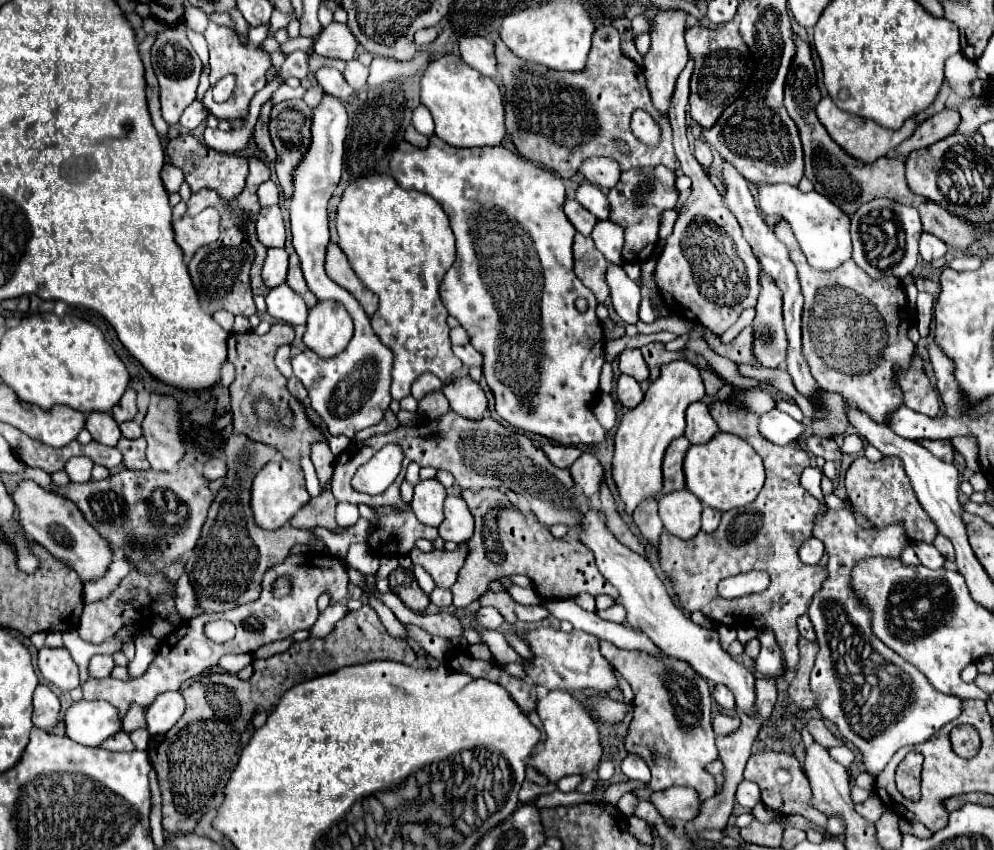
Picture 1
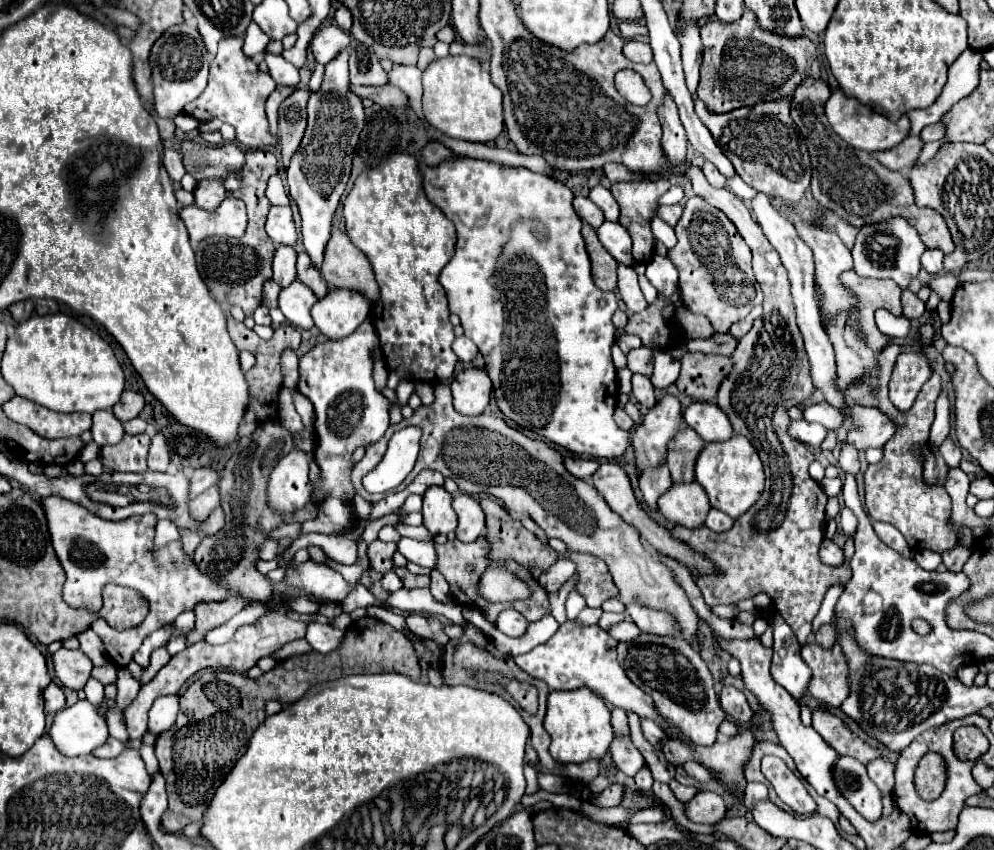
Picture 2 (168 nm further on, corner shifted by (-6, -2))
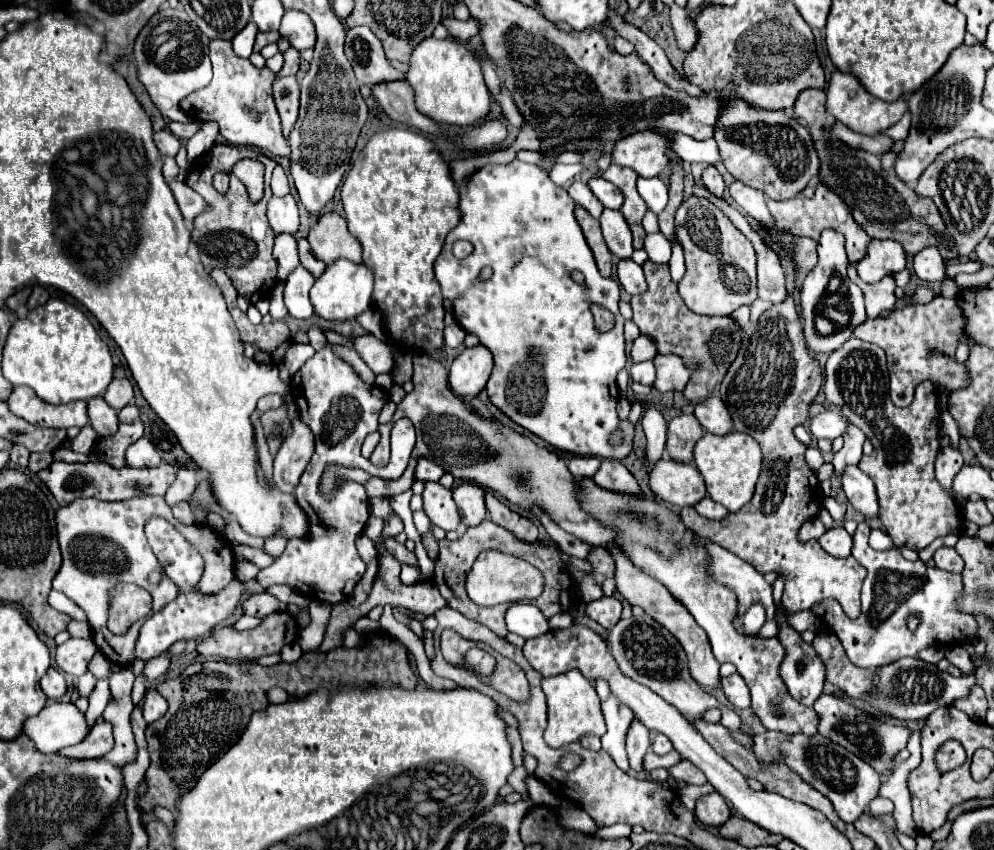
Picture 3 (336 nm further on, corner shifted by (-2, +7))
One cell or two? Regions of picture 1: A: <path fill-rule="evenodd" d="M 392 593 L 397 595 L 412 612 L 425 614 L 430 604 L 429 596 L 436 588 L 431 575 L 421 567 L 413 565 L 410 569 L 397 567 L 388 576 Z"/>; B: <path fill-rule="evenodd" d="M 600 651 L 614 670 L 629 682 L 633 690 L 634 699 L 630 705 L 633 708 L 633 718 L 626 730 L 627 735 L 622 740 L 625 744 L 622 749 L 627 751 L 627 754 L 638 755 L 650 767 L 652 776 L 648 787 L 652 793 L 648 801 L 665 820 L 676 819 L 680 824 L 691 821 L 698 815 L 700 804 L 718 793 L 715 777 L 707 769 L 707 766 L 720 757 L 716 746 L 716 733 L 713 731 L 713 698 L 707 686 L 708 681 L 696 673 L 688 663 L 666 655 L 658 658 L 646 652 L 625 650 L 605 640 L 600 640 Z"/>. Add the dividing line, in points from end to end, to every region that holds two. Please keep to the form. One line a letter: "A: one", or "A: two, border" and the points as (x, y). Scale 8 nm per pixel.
A: two, border (412, 567), (412, 574), (418, 586), (428, 596)
B: two, border (652, 791), (674, 785), (690, 786), (695, 791), (695, 795), (700, 803)

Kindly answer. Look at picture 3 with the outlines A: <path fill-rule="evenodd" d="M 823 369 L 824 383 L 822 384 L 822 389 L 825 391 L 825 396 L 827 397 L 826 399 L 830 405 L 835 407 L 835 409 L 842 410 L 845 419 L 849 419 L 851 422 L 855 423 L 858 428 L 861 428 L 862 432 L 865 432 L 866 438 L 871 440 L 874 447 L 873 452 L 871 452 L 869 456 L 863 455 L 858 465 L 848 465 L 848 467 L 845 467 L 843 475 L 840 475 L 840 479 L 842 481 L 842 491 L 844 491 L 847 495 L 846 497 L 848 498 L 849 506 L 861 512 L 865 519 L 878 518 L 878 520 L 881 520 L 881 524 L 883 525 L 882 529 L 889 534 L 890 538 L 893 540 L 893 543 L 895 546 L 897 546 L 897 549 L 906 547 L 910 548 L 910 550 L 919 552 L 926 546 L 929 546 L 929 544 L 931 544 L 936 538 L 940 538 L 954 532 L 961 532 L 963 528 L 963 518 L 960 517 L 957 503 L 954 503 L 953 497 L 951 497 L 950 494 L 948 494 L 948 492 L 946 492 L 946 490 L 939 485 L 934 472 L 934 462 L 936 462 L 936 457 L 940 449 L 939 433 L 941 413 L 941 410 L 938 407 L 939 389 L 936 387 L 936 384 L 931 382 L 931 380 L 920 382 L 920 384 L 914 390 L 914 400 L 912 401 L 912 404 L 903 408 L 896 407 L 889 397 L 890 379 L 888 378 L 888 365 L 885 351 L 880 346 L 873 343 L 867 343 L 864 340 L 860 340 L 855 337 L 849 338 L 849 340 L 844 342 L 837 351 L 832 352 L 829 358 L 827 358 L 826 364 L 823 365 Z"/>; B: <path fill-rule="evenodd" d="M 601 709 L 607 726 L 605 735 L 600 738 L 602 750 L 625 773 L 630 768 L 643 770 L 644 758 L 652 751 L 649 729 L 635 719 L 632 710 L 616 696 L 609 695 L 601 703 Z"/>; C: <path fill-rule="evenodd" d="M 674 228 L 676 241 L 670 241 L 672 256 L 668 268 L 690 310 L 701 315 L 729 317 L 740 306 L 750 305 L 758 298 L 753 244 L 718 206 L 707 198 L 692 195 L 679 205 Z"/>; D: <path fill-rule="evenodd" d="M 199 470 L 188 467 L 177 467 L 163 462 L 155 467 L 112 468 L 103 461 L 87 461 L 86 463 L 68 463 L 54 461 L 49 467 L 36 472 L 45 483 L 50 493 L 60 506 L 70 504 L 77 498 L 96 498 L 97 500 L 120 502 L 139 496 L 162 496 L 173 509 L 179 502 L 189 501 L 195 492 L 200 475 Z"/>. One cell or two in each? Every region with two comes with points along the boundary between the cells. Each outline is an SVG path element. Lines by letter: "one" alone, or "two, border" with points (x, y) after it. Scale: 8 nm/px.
A: two, border (858, 465), (874, 484), (877, 499), (877, 517)
B: two, border (634, 718), (625, 735), (625, 750), (630, 767)
C: two, border (676, 241), (682, 247), (685, 264), (684, 274), (678, 284)
D: two, border (177, 467), (175, 479), (164, 493), (164, 496)

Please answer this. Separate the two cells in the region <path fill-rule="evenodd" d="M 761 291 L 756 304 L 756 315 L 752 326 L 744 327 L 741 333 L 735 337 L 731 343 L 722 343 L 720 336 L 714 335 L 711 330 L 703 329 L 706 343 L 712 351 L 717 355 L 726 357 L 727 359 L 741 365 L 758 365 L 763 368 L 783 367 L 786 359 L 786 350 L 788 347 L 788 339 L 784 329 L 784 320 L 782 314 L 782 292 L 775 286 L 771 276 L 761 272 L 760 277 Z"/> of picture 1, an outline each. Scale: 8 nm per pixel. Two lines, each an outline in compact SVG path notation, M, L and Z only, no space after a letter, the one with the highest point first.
M761 272L761 291L752 321L754 329L753 352L763 368L783 367L788 339L782 314L782 292L771 276Z
M752 326L744 327L735 340L728 344L722 343L720 336L714 335L711 330L704 328L703 333L709 348L717 355L726 357L736 365L747 363L747 365L759 366L755 352L753 352L754 329Z

